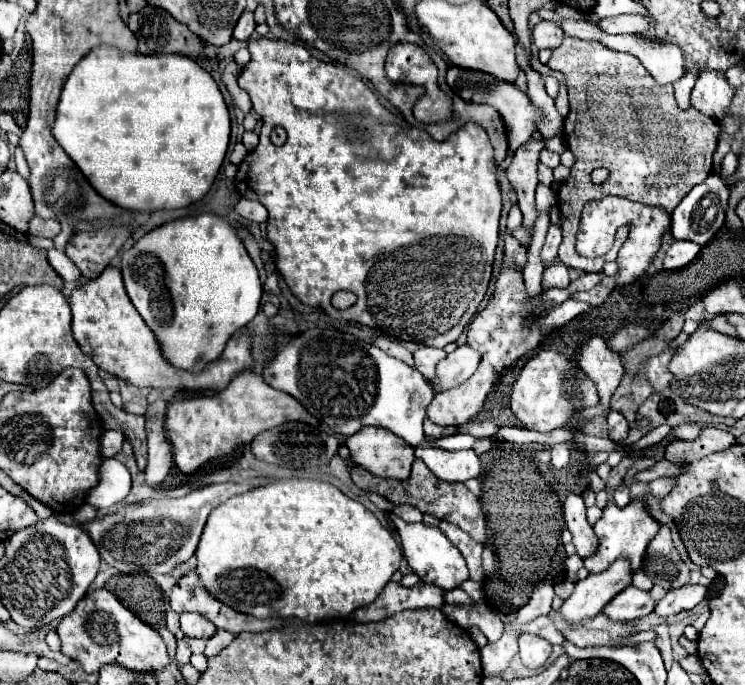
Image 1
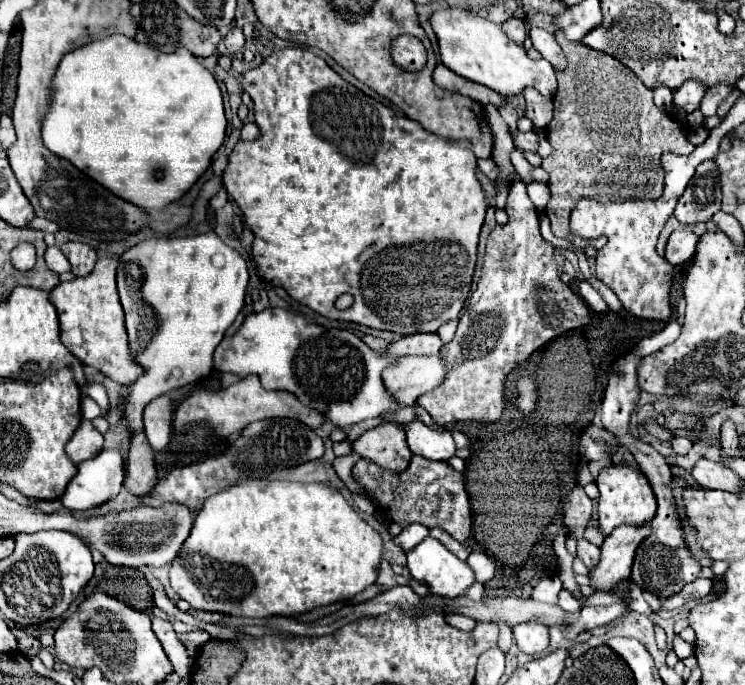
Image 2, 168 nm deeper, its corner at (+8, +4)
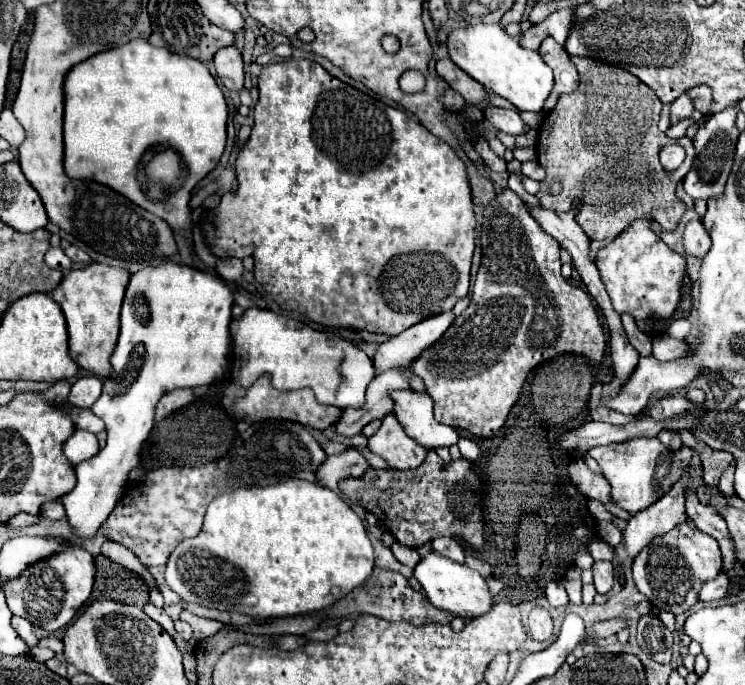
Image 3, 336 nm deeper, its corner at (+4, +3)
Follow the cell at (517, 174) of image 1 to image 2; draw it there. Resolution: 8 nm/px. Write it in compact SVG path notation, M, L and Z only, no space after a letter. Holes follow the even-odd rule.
M522 181L510 185L506 213L508 223L496 225L488 235L480 281L476 285L476 291L464 303L456 335L440 349L440 355L448 355L448 375L444 377L444 383L440 387L418 399L418 403L430 413L430 417L438 425L450 425L456 421L496 423L504 411L504 383L508 373L520 363L524 363L538 347L542 347L550 339L560 337L566 331L584 327L592 321L588 305L580 301L580 295L570 285L562 283L562 279L558 277L554 247L540 235L536 207L530 201L526 185Z

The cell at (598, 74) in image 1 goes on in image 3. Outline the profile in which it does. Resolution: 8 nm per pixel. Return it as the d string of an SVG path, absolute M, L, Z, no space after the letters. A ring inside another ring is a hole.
M572 56L574 66L580 74L580 84L576 92L564 94L558 98L556 108L546 116L546 120L540 126L540 138L538 138L538 162L546 170L546 180L540 188L540 204L546 210L552 212L568 212L572 208L572 200L582 200L582 210L576 214L576 222L582 226L586 236L590 240L614 240L622 228L626 228L628 220L640 218L640 216L652 216L664 230L674 230L678 220L684 214L684 204L676 198L676 184L686 176L686 172L692 166L694 160L694 146L688 138L672 140L664 132L658 130L658 113L661 112L663 103L660 98L636 76L630 72L624 72L622 68L614 68L612 64L604 64L592 58ZM678 142L686 150L684 164L674 172L668 174L660 160L658 152L662 146ZM554 182L562 184L562 192L558 196L550 194L550 186Z

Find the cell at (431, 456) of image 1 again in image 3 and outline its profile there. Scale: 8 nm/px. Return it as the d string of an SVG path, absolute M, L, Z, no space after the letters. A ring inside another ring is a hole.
M392 392L394 414L404 426L404 432L428 450L452 446L458 442L458 432L434 420L432 398L418 392Z

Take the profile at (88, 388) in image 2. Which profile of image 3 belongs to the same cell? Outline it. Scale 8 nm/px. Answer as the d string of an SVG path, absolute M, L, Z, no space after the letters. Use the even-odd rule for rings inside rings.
M96 376L78 378L71 387L68 402L78 408L90 408L100 397L102 380Z

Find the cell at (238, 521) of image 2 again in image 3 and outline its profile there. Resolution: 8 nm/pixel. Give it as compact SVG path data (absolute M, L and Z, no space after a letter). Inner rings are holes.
M288 478L272 486L252 486L252 488L236 488L230 492L218 494L206 510L204 516L204 526L202 532L196 538L188 538L176 546L176 550L170 554L168 564L166 564L166 584L186 602L194 602L206 608L216 608L216 610L226 610L226 612L240 612L248 616L260 616L260 618L280 618L280 616L298 616L306 612L316 612L324 610L332 604L336 604L340 598L344 598L348 592L354 588L362 586L368 576L374 570L374 548L368 538L368 532L362 524L362 520L356 516L356 512L330 488L324 488L322 484L308 482L308 480L298 480L298 478Z

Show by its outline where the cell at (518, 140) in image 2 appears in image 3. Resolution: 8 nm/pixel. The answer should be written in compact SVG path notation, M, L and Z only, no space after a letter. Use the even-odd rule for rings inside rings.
M486 106L484 108L484 116L490 120L490 124L510 136L522 136L526 134L526 124L522 122L520 114L516 110L506 110L506 108L494 108L494 106Z

